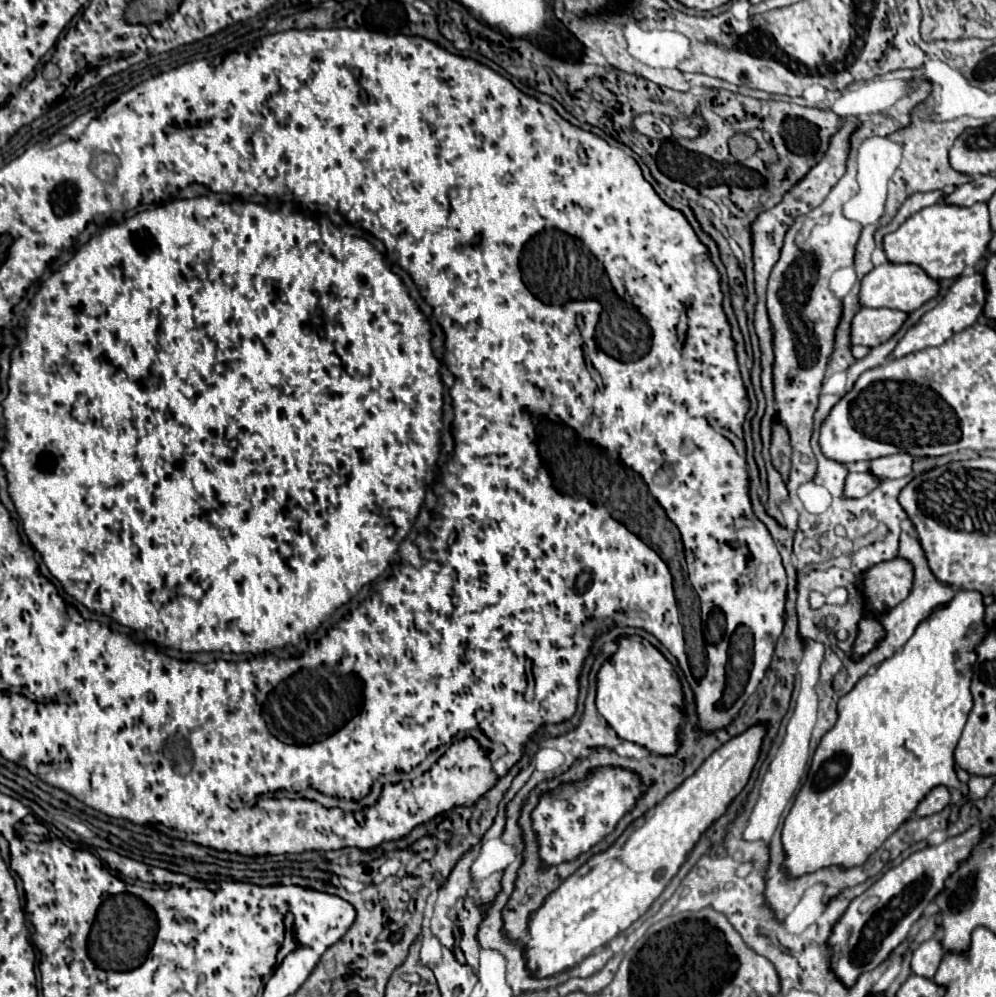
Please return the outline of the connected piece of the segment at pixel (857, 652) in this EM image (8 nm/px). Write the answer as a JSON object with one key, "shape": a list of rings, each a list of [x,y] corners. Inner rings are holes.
{"shape":[[[872,617],[862,619],[860,631],[858,631],[858,639],[854,643],[854,657],[866,655],[870,649],[876,647],[876,643],[882,637],[884,637],[884,629],[882,629],[882,625],[876,619],[872,619]]]}

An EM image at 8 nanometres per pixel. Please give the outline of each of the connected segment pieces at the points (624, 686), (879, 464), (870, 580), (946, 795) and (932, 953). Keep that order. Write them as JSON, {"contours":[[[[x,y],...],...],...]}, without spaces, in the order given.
{"contours":[[[[620,637],[618,653],[598,673],[596,707],[620,739],[638,743],[654,755],[674,755],[680,747],[684,691],[672,663],[642,637]]],[[[896,453],[896,455],[888,455],[888,457],[880,457],[880,459],[870,461],[870,471],[882,479],[896,479],[896,477],[910,475],[912,463],[914,463],[912,455]]],[[[902,557],[872,567],[864,577],[866,609],[882,613],[904,601],[912,591],[912,575],[912,563]]],[[[934,787],[922,801],[920,801],[920,805],[916,807],[916,813],[920,815],[920,817],[924,817],[924,815],[934,815],[934,813],[940,813],[944,807],[948,807],[950,805],[950,791],[946,789],[946,787]]],[[[930,939],[922,943],[914,953],[912,953],[912,971],[916,975],[932,979],[940,961],[944,957],[944,947],[938,939]]]]}

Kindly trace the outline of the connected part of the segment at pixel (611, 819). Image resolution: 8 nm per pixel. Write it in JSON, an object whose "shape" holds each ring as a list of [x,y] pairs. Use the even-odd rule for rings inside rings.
{"shape":[[[616,775],[616,779],[586,781],[586,785],[568,799],[542,797],[532,813],[534,829],[540,839],[540,859],[546,865],[558,865],[586,853],[592,845],[602,841],[604,835],[614,831],[616,823],[634,807],[642,791],[644,787],[638,779],[620,779],[620,775]]]}

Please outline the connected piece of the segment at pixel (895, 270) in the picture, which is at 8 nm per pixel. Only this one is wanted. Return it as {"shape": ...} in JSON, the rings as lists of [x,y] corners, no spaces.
{"shape":[[[884,263],[874,267],[864,279],[860,287],[860,303],[864,307],[890,307],[898,311],[912,313],[922,307],[926,301],[934,299],[940,293],[940,281],[928,279],[920,267],[912,267],[912,263]]]}

